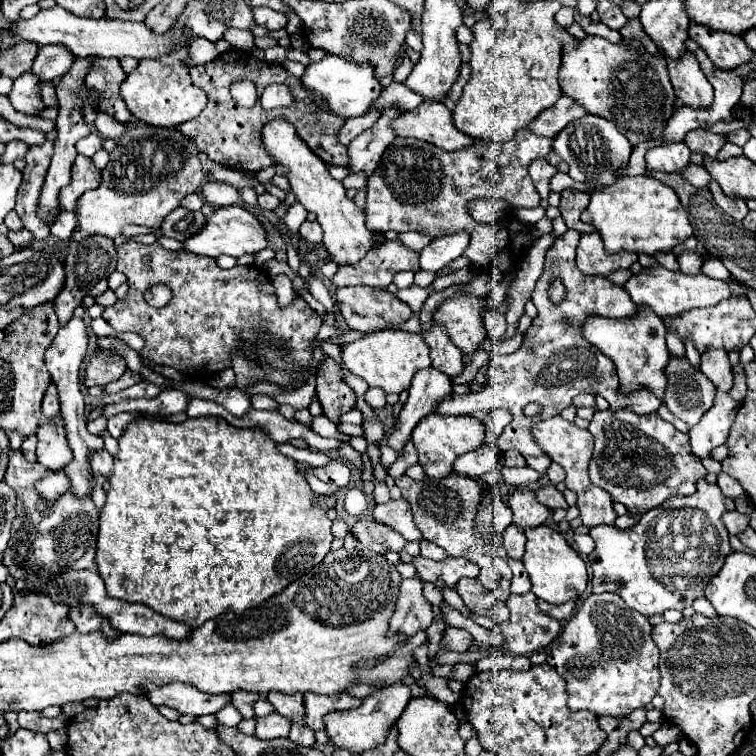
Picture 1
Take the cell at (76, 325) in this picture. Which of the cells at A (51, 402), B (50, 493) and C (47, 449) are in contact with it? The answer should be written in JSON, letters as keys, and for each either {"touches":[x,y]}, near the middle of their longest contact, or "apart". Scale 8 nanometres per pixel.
{"A":{"touches":[57,394]},"B":{"touches":[68,478]},"C":{"touches":[69,446]}}

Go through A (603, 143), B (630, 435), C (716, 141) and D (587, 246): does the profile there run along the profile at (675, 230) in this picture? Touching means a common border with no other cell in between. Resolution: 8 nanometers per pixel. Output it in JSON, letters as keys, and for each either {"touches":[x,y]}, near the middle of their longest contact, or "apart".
{"A":{"touches":[607,186]},"B":"apart","C":"apart","D":{"touches":[610,252]}}

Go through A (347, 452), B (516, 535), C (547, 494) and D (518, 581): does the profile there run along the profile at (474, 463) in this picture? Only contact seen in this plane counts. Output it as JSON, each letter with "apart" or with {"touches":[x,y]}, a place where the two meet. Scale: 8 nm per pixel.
{"A":"apart","B":"apart","C":"apart","D":"apart"}

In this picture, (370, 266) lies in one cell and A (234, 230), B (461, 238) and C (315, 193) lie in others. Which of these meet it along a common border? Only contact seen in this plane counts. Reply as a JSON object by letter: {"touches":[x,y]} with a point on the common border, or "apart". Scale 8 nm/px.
{"A":"apart","B":{"touches":[419,260]},"C":{"touches":[360,260]}}

